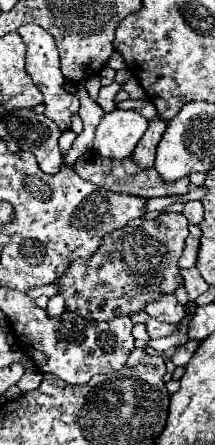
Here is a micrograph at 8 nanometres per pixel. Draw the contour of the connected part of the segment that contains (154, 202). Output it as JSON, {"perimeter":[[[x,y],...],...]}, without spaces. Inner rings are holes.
{"perimeter":[[[188,193],[186,195],[180,195],[180,197],[158,197],[158,199],[148,199],[146,203],[146,211],[164,211],[168,205],[172,203],[186,203],[190,201]]]}

